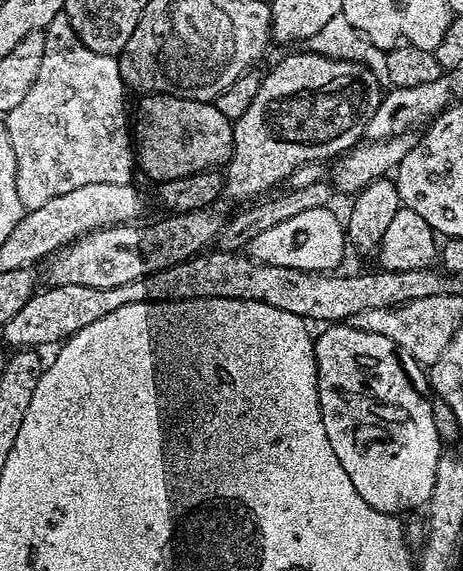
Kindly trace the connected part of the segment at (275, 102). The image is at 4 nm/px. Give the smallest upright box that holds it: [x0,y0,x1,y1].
[223,53,383,201]

